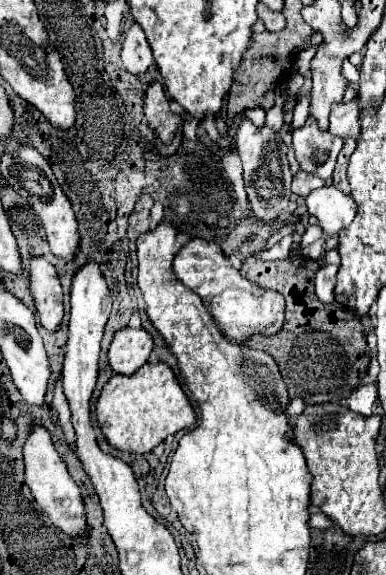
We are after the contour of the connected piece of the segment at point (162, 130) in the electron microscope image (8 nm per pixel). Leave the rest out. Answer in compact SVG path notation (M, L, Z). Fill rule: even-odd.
M152 82L144 96L144 114L156 134L156 146L162 156L172 156L182 140L182 116L170 110L170 100L160 82Z

